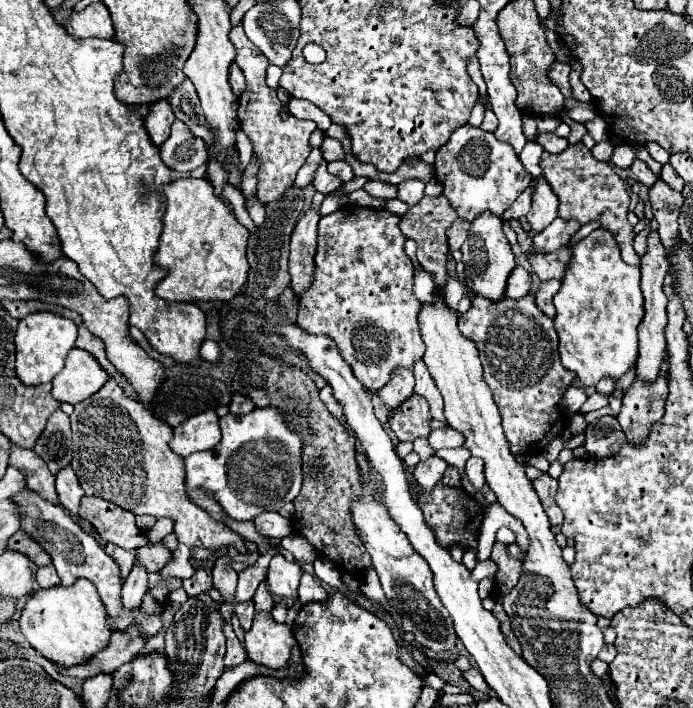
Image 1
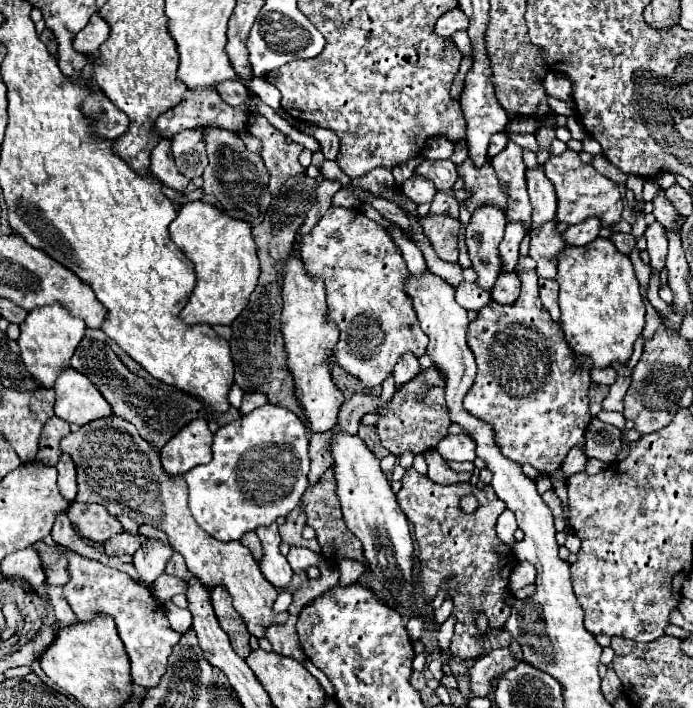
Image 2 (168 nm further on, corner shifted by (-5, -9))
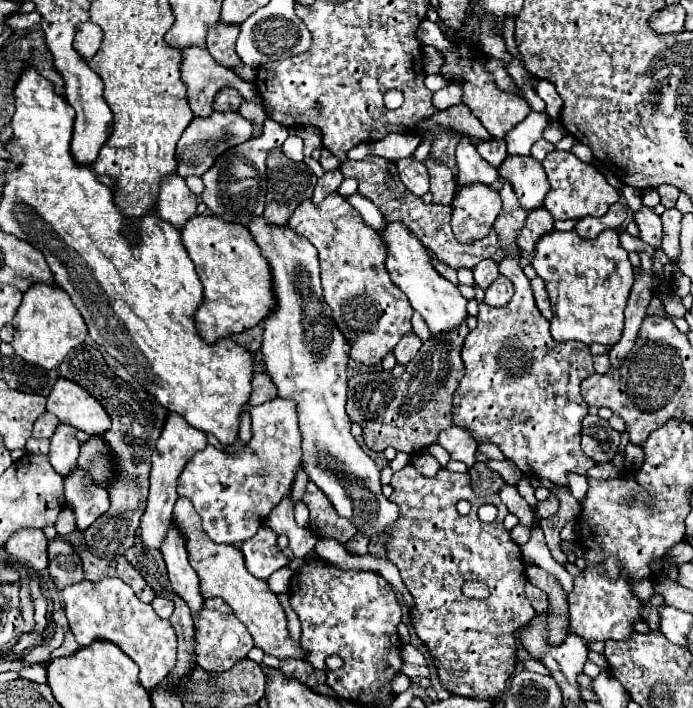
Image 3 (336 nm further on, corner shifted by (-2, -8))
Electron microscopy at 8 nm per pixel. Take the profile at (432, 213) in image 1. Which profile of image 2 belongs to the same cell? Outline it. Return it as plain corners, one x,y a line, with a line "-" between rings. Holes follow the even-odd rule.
452,190
438,192
434,196
432,206
430,206
430,216
444,214
444,216
450,216
450,218
458,218
458,212
460,212
460,202
454,198

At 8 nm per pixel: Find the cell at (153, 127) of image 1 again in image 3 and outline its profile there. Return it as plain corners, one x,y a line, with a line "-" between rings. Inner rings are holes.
165,177
165,181
161,183
157,215
163,221
169,221
175,229
183,229
185,223
195,215
197,203
197,195
189,193
183,177

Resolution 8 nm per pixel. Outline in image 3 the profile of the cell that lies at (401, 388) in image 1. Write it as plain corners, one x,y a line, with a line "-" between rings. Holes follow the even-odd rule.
413,331
407,333
407,335
397,343
397,347
393,349
393,353
395,353
395,357
397,357
397,363
409,363
409,361
413,359
413,355
417,355
419,347
421,347
421,339
419,339

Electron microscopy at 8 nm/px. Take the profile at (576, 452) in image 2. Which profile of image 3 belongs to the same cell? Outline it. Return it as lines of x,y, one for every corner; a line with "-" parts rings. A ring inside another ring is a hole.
571,473
569,475
569,491
581,503
585,499
585,493
587,493
587,477

